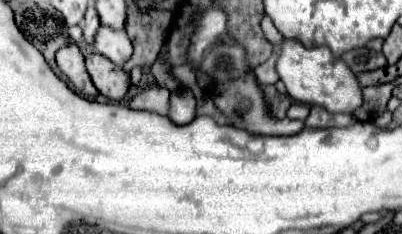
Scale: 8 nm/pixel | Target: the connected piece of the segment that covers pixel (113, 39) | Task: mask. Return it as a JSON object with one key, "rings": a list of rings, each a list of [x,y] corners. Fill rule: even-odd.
{"rings":[[[100,26],[94,48],[98,54],[112,60],[116,66],[124,66],[124,62],[132,56],[132,42],[124,30],[112,30],[106,26]]]}

